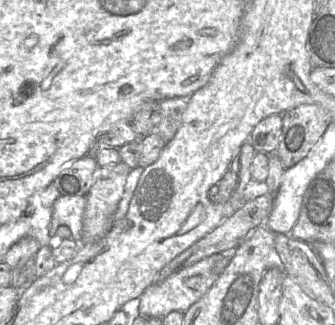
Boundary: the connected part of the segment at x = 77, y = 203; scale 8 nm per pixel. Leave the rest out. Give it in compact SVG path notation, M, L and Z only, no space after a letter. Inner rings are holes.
M59 196L53 204L50 237L57 241L58 228L67 226L72 232L72 238L80 243L85 205L84 196Z

